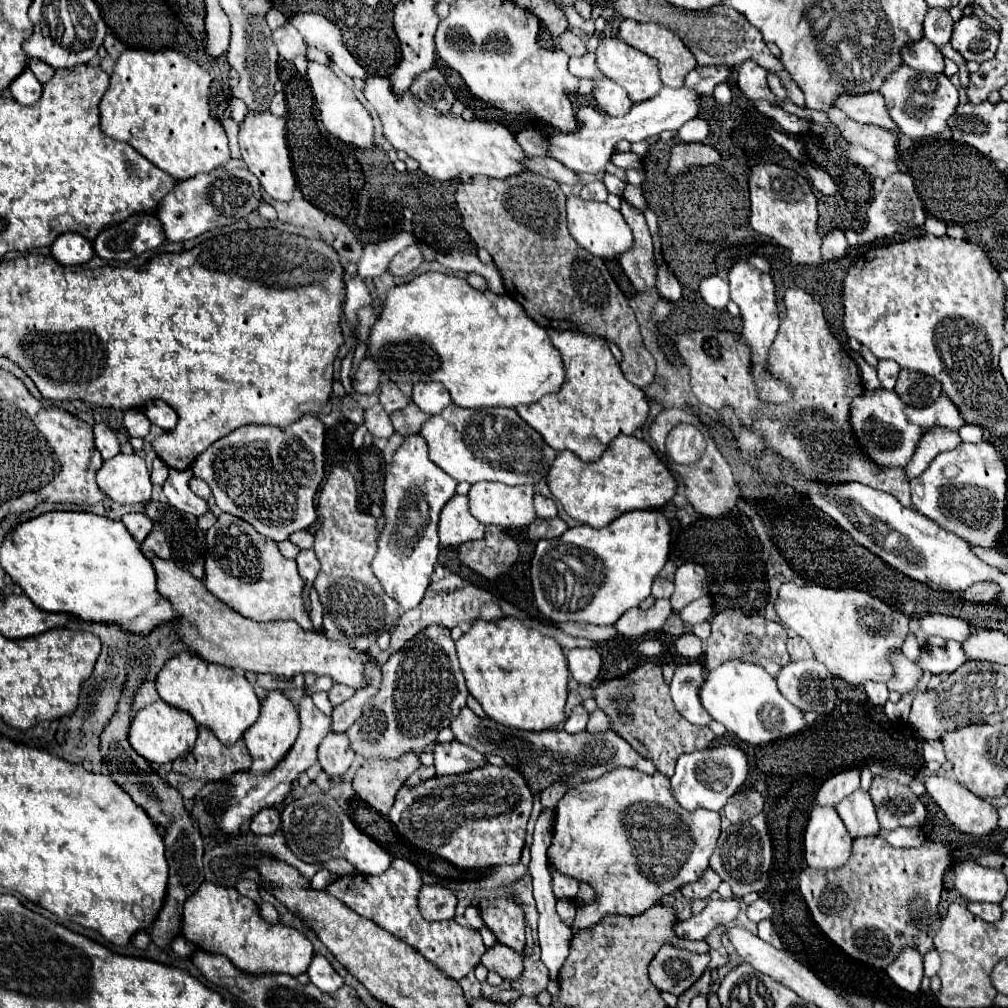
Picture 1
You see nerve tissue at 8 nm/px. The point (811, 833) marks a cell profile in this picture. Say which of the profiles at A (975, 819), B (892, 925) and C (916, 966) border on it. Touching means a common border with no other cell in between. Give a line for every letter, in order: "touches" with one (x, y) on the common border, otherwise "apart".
A: apart
B: touches (833, 868)
C: apart

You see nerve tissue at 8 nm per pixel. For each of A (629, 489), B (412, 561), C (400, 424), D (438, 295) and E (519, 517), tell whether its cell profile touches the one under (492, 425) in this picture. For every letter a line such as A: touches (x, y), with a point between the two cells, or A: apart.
A: touches (551, 465)
B: touches (434, 461)
C: touches (423, 424)
D: touches (482, 407)
E: touches (503, 482)

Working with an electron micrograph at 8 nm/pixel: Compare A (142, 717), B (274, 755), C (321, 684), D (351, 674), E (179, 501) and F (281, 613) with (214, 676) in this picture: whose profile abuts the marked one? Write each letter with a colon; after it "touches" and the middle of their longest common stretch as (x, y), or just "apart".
A: touches (180, 710)
B: touches (255, 722)
C: apart
D: touches (215, 663)
E: apart
F: apart

